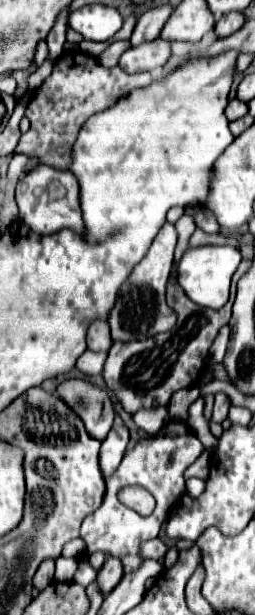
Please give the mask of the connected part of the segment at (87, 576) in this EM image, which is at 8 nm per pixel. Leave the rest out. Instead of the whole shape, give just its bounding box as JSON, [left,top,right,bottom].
[75,558,97,586]

